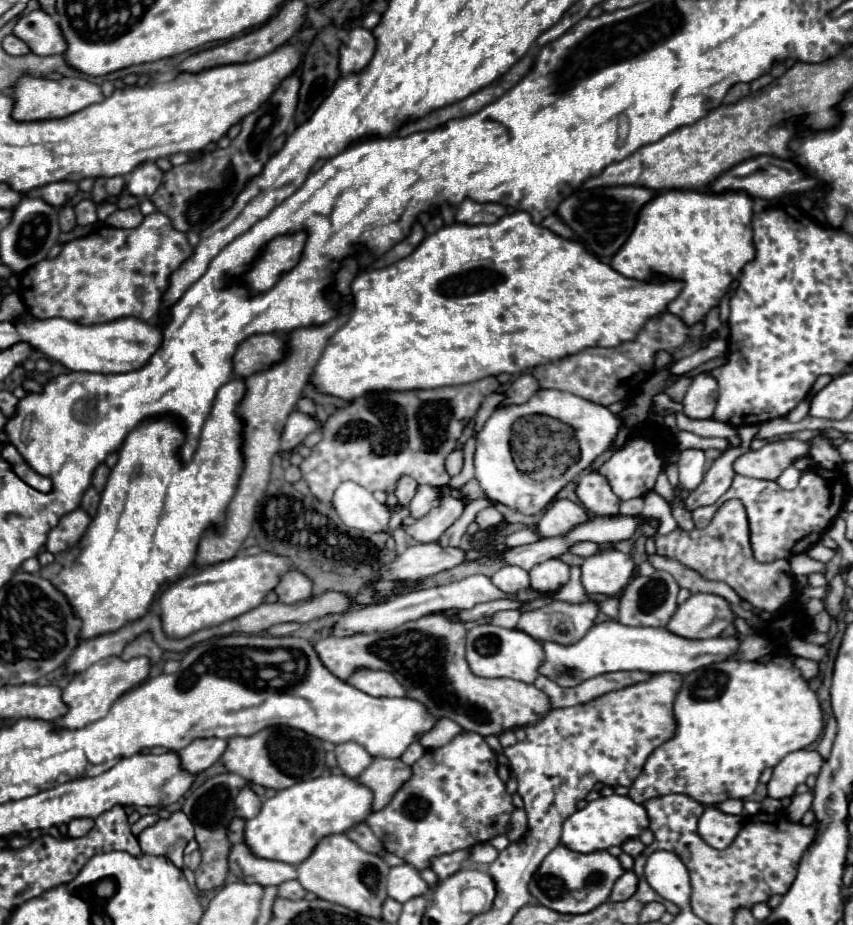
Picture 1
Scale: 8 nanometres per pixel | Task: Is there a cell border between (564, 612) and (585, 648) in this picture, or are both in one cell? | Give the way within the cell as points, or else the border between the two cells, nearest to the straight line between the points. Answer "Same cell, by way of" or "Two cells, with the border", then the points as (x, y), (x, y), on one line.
Two cells, with the border (536, 639), (558, 642), (564, 645), (574, 644), (581, 640), (591, 629), (591, 626), (598, 621)

